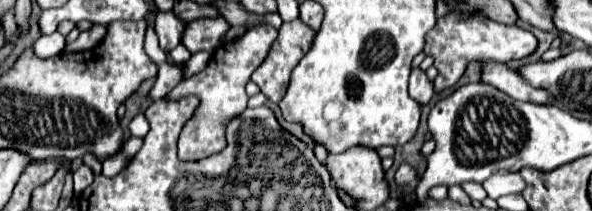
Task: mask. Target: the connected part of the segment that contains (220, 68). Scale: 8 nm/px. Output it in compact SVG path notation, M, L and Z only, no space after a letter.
M259 25L249 29L239 41L233 43L223 43L211 57L209 65L193 75L187 81L181 81L165 99L167 101L177 101L185 95L197 95L199 107L197 113L193 113L193 119L185 123L181 137L179 137L179 159L183 161L197 161L205 159L209 155L215 155L227 147L225 139L225 127L233 117L241 115L241 111L247 109L247 93L245 85L251 77L251 73L263 63L271 43L277 39L277 29L271 25Z

